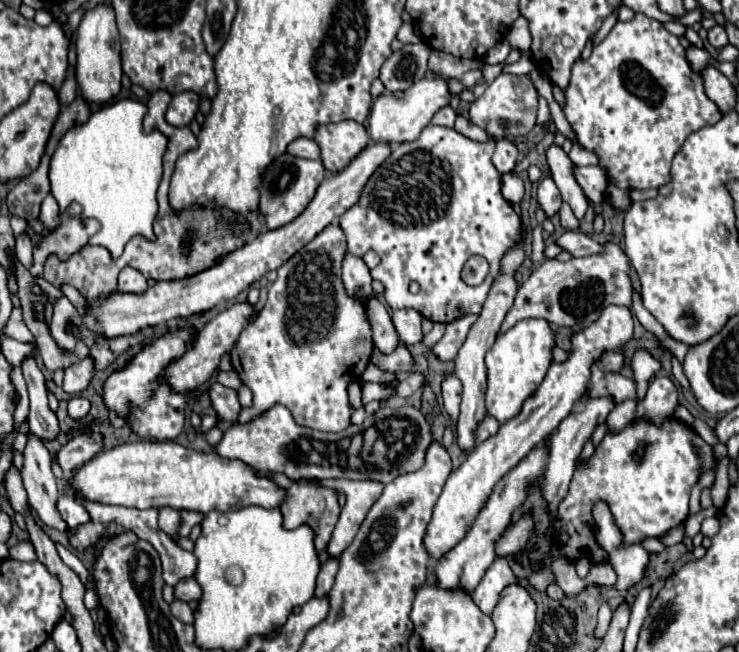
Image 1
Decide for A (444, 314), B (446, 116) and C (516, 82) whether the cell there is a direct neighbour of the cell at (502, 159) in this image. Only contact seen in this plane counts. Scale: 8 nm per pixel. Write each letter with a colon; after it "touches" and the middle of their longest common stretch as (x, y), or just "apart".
A: touches (492, 160)
B: apart
C: touches (506, 139)

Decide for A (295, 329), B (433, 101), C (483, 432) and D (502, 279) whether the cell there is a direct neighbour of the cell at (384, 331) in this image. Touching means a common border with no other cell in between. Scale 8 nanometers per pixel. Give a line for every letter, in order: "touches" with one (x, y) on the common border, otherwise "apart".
A: touches (370, 322)
B: apart
C: apart
D: apart

